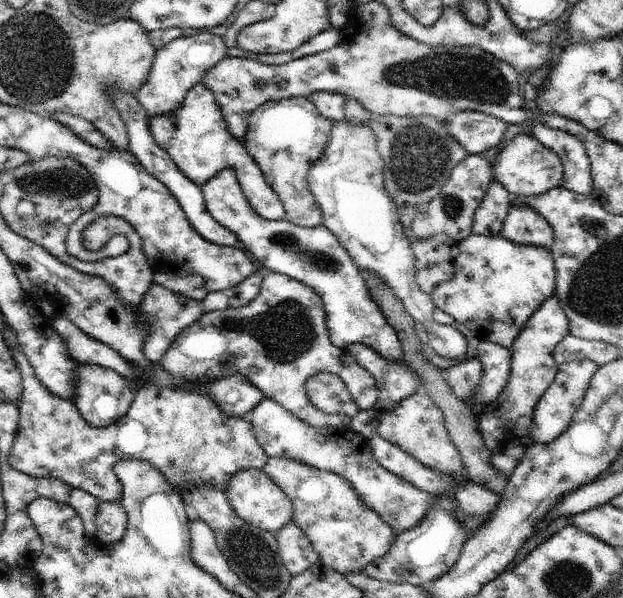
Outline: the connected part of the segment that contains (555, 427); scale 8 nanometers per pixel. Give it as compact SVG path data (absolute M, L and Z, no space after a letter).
M590 359L574 360L557 366L558 373L555 375L552 385L548 387L546 393L538 401L532 419L529 438L532 439L533 444L550 443L560 437L560 434L564 433L565 429L568 429L568 425L576 415L576 411L582 405L584 392L588 389L590 380L594 377L598 368L599 365L596 361L590 361Z

